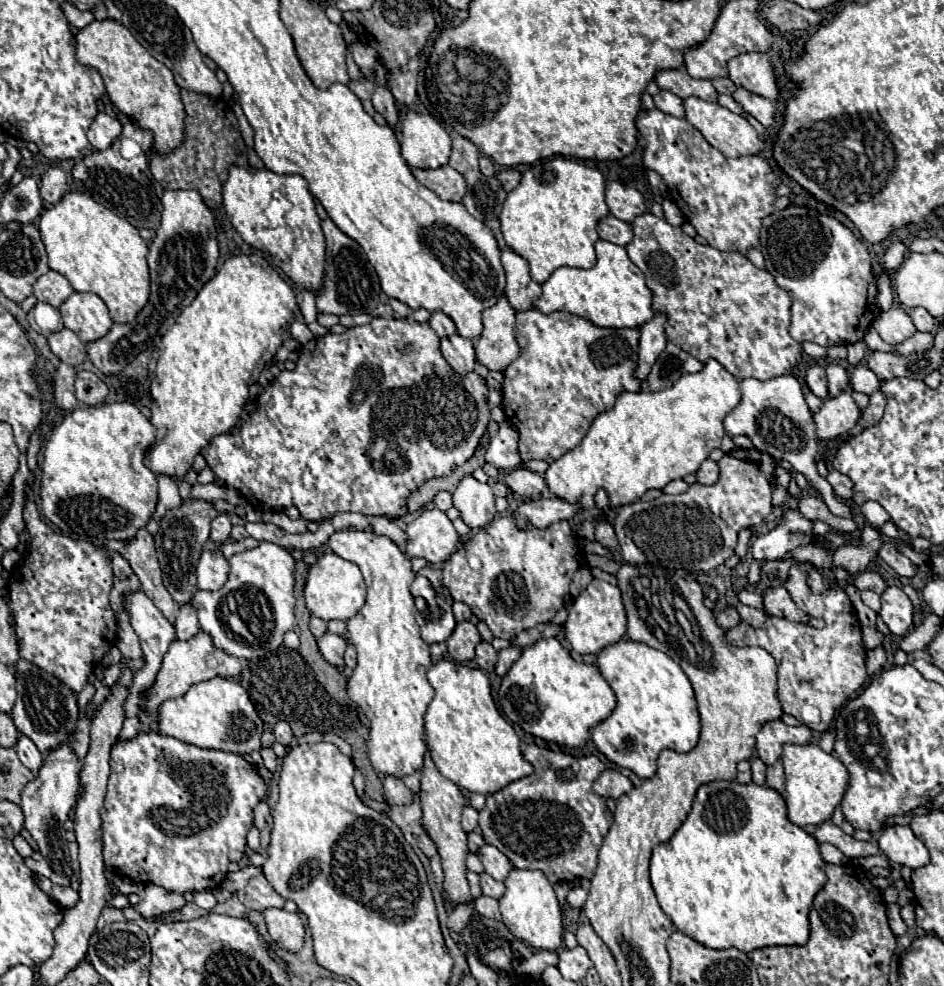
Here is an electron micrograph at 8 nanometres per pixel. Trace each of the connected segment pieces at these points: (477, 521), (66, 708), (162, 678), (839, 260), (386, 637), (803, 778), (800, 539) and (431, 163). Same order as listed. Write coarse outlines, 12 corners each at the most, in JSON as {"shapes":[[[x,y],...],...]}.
{"shapes":[[[465,476],[453,506],[471,530],[497,514],[491,486]],[[19,660],[11,718],[47,752],[75,732],[77,698]],[[211,636],[173,640],[139,722],[157,730],[159,704],[215,676],[237,678],[237,658]],[[837,218],[763,220],[791,336],[863,340],[877,306],[867,246]],[[337,530],[365,606],[347,620],[347,694],[371,722],[369,758],[421,768],[433,688],[409,592],[411,560],[387,536]],[[785,744],[789,820],[833,816],[847,768],[817,744]],[[797,508],[753,542],[755,560],[789,558],[817,542],[813,520]],[[407,110],[401,154],[411,168],[439,168],[451,136],[431,114]]]}

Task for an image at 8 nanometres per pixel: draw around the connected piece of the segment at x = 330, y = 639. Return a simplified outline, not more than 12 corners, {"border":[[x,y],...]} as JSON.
{"border":[[327,632],[317,646],[331,666],[343,666],[347,642]]}

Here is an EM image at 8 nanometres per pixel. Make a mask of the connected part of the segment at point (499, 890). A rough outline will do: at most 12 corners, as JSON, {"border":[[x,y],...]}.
{"border":[[481,874],[481,890],[485,896],[501,898],[505,884]]}

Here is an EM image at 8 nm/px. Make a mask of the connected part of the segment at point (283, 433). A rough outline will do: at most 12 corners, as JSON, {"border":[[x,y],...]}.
{"border":[[405,318],[313,340],[201,450],[257,510],[403,518],[487,382]]}

